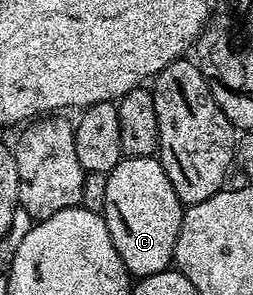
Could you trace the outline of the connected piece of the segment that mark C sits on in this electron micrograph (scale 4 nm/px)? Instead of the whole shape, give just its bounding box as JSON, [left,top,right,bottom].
[101,157,184,279]

